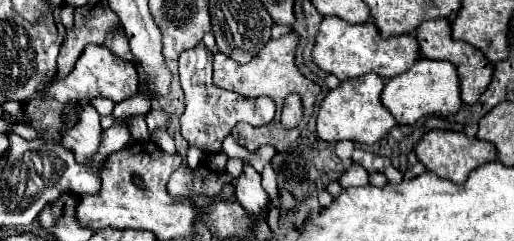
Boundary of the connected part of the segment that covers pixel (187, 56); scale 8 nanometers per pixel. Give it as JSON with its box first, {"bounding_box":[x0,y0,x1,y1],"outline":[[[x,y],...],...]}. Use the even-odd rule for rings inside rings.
{"bounding_box":[178,44,276,156],"outline":[[[198,44],[198,48],[182,52],[178,60],[178,72],[180,72],[182,90],[186,96],[186,110],[180,116],[182,136],[188,140],[190,146],[200,148],[208,156],[216,154],[222,148],[224,138],[230,134],[236,122],[247,120],[247,123],[259,127],[269,124],[276,114],[274,100],[268,96],[246,98],[236,92],[218,88],[212,80],[212,54],[206,50],[204,44]]]}

